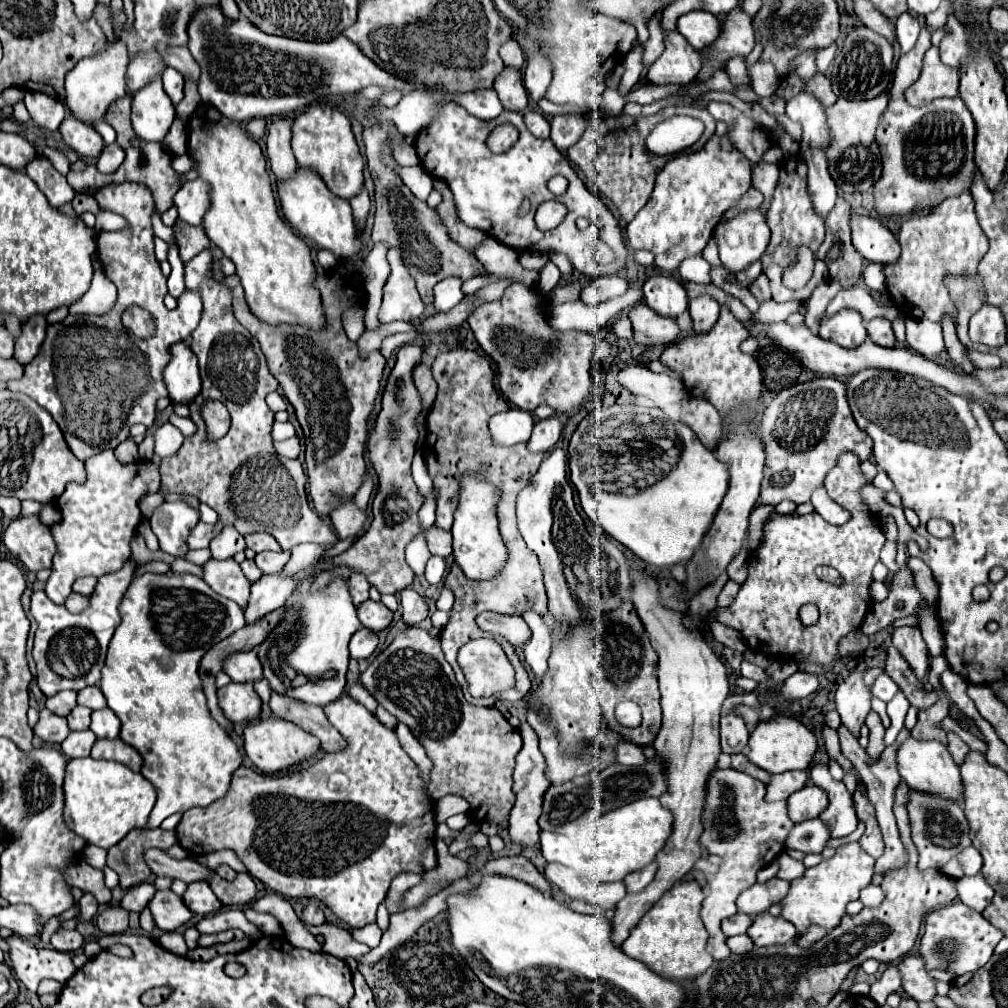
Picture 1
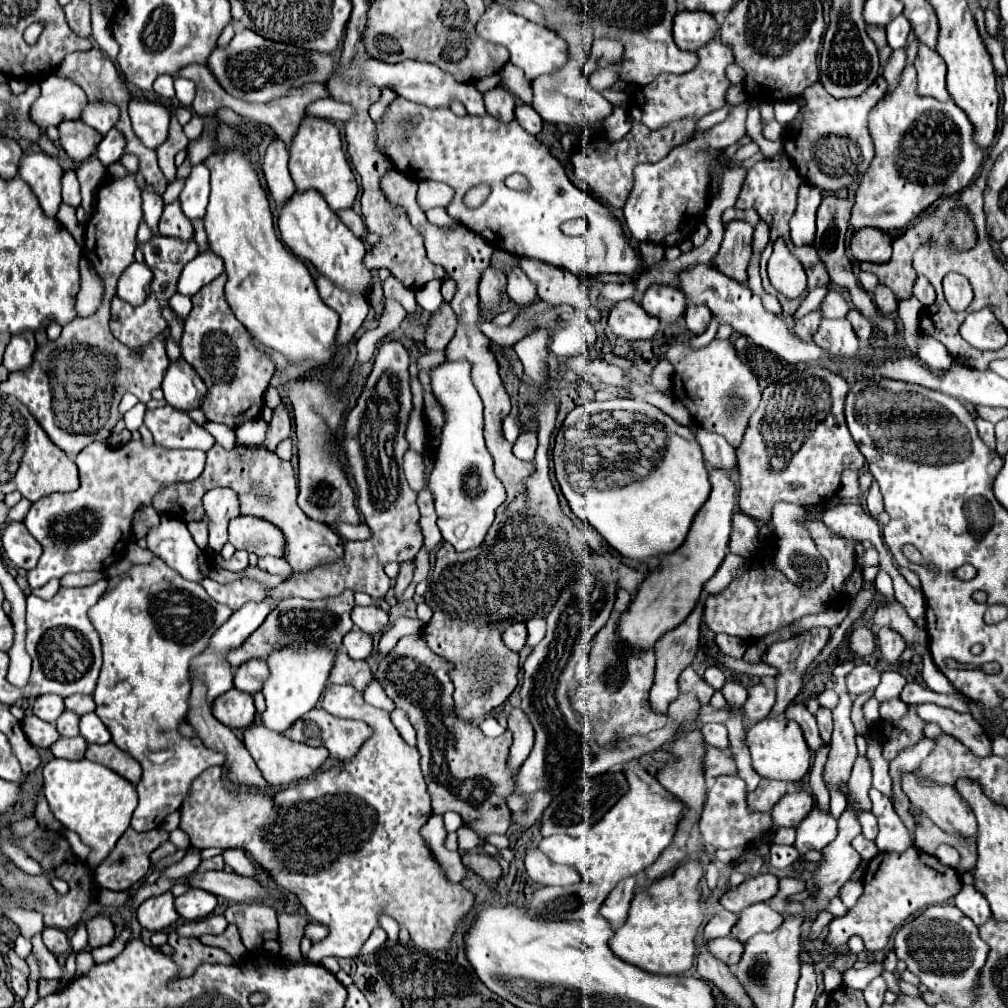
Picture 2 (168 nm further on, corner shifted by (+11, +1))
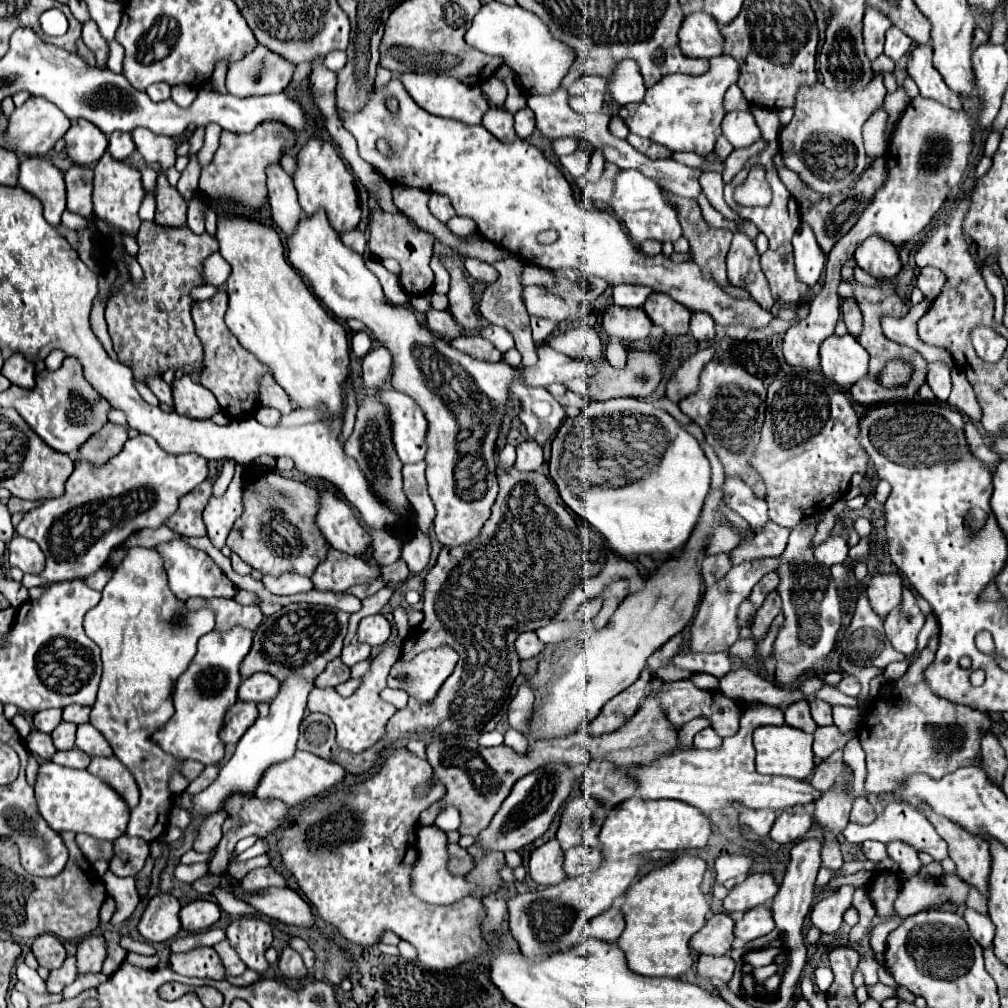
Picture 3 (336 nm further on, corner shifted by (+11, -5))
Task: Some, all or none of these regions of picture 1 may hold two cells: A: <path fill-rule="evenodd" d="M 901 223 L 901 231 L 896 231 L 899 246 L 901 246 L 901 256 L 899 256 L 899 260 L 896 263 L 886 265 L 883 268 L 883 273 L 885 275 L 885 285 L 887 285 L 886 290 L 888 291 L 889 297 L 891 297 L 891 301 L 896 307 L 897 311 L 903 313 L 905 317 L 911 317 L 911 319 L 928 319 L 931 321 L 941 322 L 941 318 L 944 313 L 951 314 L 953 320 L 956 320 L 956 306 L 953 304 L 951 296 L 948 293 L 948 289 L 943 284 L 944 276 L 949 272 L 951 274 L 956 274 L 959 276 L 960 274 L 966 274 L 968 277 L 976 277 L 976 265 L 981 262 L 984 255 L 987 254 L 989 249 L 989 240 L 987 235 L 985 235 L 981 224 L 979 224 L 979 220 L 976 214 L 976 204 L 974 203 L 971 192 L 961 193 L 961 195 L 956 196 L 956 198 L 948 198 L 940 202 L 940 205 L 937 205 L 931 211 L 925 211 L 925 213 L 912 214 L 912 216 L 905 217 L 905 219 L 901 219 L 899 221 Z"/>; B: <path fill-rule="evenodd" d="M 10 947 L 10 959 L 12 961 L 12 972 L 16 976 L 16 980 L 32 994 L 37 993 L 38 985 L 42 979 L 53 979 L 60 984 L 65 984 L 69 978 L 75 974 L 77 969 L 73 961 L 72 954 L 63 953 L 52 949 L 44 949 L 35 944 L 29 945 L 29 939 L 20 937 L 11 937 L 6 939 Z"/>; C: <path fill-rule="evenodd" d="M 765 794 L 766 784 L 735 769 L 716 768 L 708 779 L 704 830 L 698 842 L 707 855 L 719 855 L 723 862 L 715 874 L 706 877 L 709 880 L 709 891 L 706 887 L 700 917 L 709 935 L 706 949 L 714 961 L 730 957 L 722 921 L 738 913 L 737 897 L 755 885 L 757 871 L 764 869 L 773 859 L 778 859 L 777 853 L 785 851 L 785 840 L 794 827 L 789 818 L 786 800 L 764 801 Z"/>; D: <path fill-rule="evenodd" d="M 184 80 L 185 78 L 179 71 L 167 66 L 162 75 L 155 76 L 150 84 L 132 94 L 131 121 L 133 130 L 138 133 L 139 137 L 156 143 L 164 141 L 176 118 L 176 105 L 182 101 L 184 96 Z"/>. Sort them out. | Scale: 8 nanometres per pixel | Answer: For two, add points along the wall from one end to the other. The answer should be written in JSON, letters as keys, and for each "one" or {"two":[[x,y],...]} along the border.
{"A":"one","B":"one","C":"one","D":{"two":[[161,75],[162,88],[175,106]]}}

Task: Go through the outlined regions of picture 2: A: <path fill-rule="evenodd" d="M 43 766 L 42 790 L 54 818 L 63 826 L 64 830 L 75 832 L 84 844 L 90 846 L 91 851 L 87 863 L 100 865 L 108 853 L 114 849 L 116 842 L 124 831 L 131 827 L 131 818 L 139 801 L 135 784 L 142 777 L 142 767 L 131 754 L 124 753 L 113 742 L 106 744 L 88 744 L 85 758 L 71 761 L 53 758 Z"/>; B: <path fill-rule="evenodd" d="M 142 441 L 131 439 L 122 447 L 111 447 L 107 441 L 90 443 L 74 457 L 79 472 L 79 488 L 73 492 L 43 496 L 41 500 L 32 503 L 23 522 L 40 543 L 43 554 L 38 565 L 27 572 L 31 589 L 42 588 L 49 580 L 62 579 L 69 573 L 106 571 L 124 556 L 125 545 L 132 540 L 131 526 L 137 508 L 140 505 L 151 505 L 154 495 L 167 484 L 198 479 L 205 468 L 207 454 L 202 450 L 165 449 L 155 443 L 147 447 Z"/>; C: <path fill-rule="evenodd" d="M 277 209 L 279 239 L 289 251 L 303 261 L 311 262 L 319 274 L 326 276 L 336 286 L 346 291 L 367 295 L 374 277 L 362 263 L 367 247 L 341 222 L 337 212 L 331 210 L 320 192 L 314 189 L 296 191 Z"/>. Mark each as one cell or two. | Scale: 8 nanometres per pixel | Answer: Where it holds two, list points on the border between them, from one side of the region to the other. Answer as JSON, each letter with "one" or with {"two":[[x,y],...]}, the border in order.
{"A":{"two":[[85,758],[106,765],[134,785]]},"B":"one","C":"one"}

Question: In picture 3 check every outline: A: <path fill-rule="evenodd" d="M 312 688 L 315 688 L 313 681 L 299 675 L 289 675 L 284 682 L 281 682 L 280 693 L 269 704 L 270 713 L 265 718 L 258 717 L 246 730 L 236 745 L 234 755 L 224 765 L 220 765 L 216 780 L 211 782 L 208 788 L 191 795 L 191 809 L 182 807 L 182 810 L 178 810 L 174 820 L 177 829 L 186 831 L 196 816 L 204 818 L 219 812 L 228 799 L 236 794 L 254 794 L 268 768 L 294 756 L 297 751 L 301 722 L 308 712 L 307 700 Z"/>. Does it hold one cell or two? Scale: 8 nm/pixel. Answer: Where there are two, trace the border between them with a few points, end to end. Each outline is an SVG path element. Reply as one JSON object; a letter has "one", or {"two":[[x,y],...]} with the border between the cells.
{"A":"one"}

